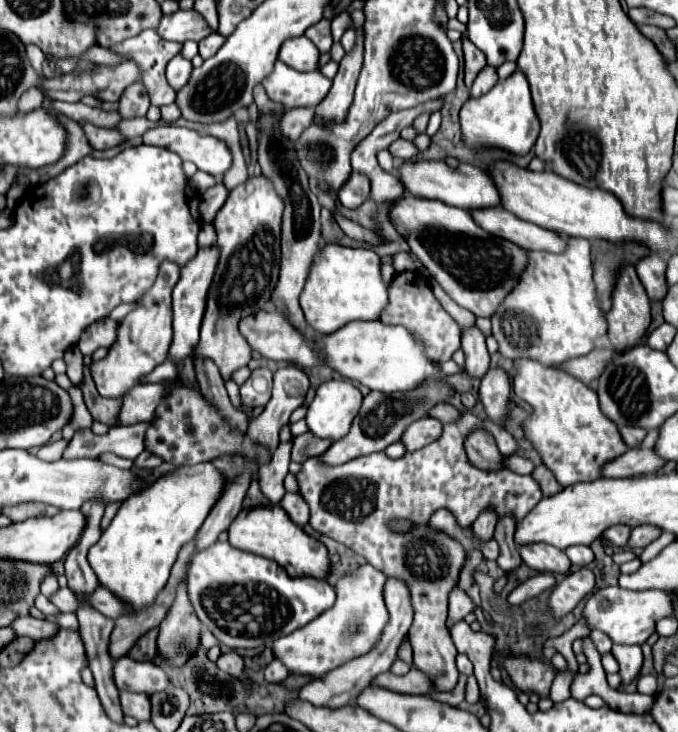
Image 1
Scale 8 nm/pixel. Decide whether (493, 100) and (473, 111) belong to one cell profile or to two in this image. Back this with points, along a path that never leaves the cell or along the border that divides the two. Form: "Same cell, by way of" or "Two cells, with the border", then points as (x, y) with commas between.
Same cell, by way of (482, 105)

